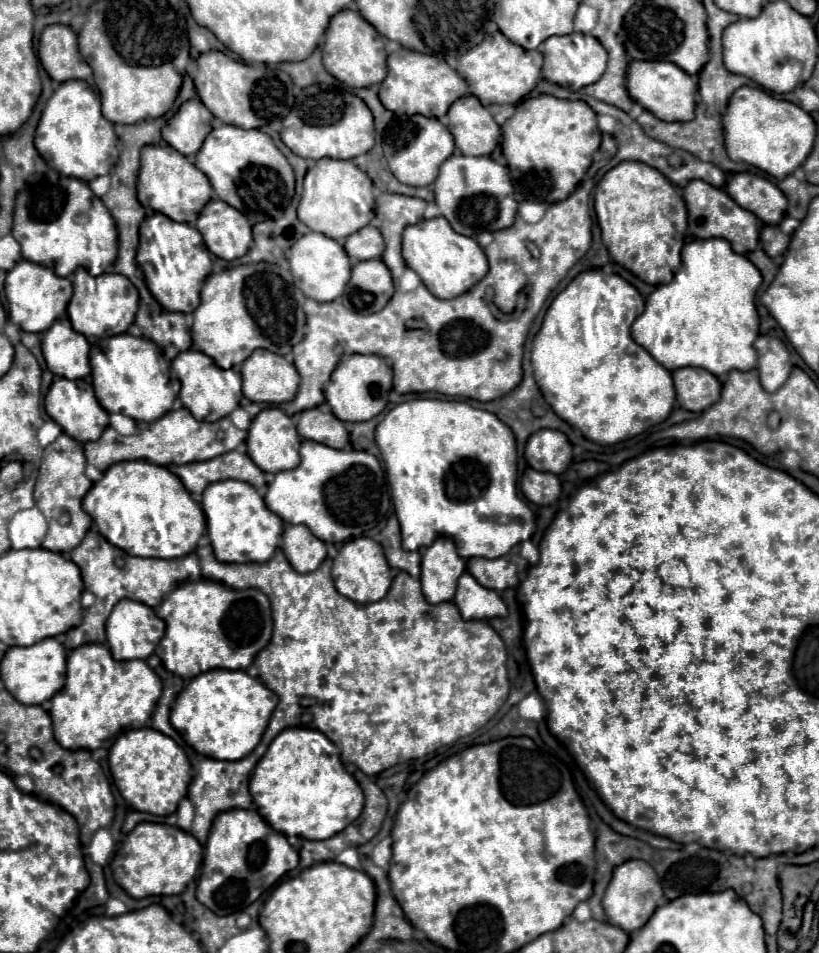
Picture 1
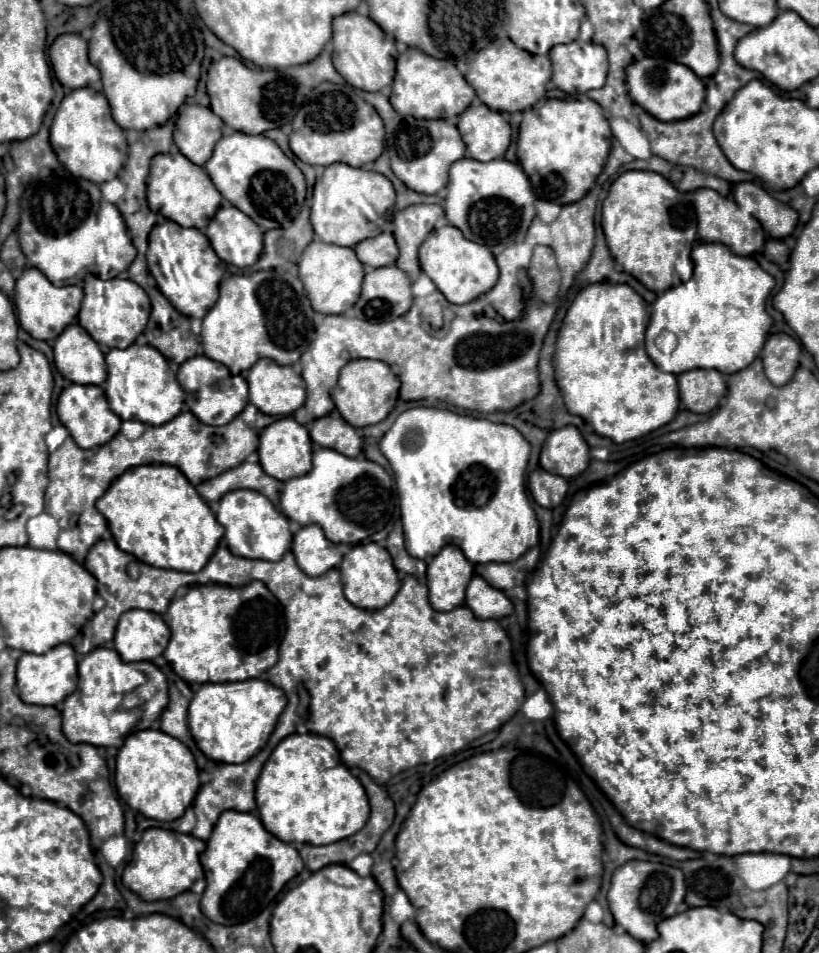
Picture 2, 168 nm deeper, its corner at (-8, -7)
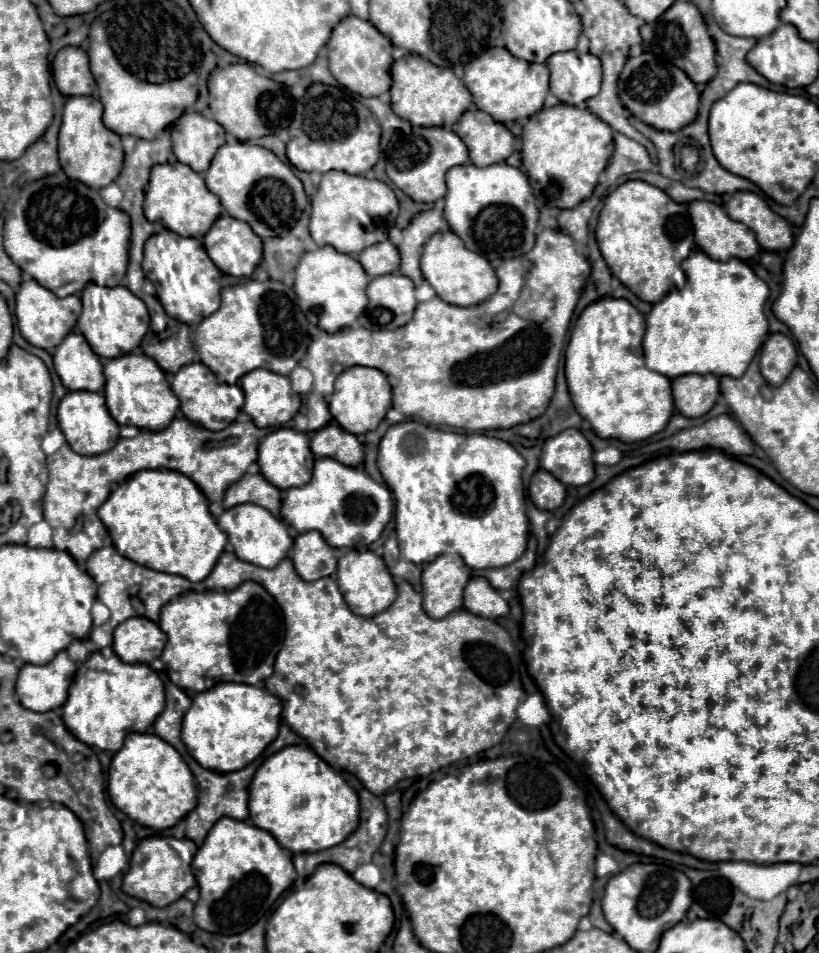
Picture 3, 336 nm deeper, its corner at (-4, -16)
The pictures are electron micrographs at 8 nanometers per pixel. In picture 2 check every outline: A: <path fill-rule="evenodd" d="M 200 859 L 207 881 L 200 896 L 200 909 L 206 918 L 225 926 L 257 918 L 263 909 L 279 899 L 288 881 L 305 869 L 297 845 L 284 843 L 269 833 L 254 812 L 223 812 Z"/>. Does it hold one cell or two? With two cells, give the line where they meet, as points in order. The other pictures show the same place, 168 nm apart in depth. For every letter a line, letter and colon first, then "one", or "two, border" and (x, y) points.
A: one

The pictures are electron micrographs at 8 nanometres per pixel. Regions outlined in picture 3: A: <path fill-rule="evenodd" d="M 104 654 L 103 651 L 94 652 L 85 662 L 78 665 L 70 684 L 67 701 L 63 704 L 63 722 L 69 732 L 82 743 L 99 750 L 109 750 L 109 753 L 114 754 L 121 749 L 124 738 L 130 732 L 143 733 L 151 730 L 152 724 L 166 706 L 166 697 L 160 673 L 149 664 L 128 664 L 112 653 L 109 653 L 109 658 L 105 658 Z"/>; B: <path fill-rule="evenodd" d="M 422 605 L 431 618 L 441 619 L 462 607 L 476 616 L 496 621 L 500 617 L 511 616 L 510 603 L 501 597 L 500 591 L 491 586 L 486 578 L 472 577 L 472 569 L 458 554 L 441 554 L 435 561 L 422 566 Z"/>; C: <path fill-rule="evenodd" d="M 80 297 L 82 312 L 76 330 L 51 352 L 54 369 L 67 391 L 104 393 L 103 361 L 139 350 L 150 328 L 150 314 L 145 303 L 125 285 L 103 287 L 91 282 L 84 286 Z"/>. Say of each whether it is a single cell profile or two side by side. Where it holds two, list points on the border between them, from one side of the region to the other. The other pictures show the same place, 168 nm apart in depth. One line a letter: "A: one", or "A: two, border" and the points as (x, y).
A: one
B: two, border (471, 576), (463, 591), (464, 606)
C: two, border (76, 330), (84, 337), (89, 347), (103, 360)

